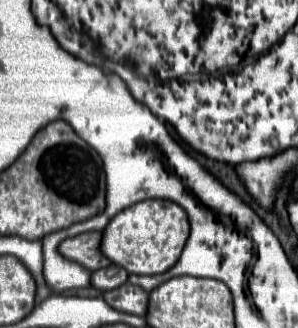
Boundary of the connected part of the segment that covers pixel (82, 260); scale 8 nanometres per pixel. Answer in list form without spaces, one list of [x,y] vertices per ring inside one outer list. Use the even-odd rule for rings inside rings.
[[[87,232],[75,238],[67,238],[65,242],[61,242],[59,252],[89,270],[101,270],[111,264],[101,252],[101,232]]]

